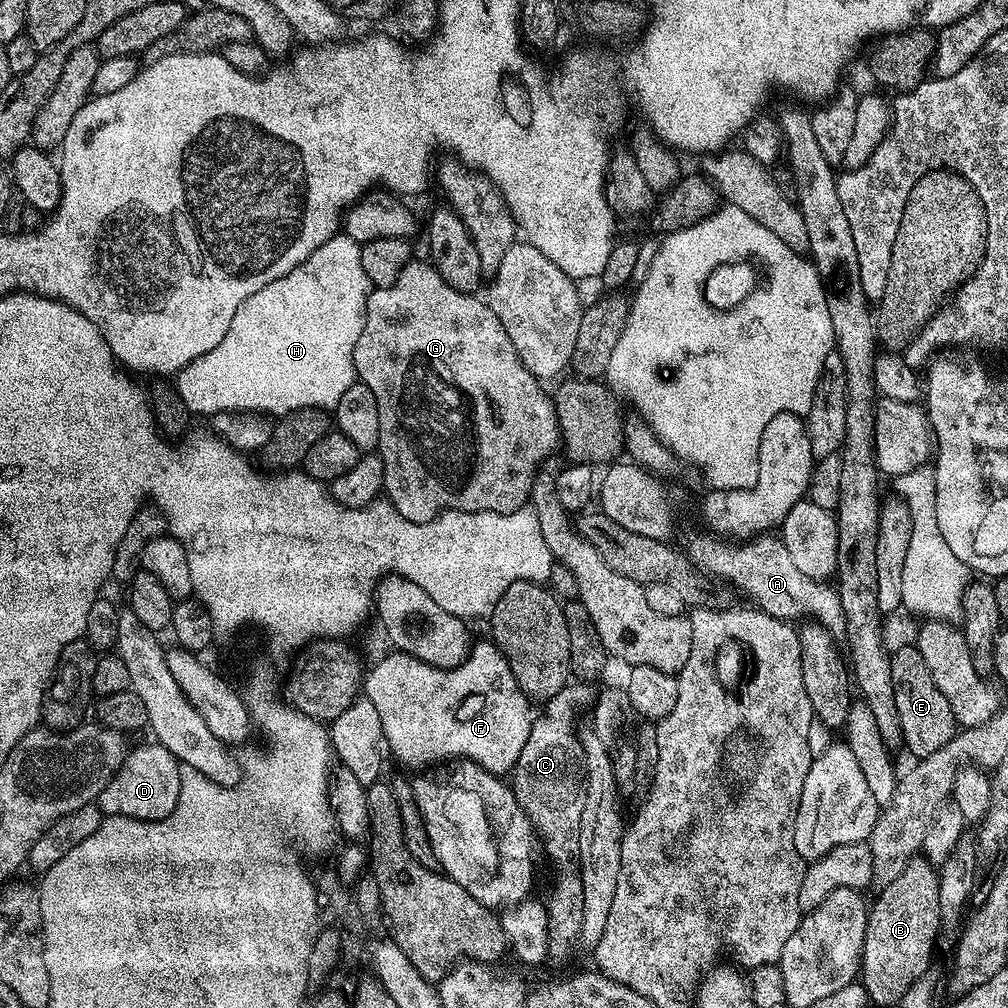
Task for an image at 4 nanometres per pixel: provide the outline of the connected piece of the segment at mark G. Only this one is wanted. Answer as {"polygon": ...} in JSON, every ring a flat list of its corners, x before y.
{"polygon":[[419,258,409,260,402,274,398,274,398,282,394,282,394,286,369,291,362,334,358,334,358,342,354,346,354,370,359,383,370,386,378,402,378,455,384,467,383,495,395,506,398,514,402,514,402,518,415,524,425,524,447,511,513,512,529,503,532,479,540,461,551,457,548,455,552,447,557,447,560,440,555,406,549,393,544,393,545,385,530,374,530,370,526,370,518,350,514,350,514,342,510,342,510,334,506,334,506,326,498,322,498,314,494,314,494,310,479,295,454,290,454,286,446,283,430,262,424,261,423,264]]}

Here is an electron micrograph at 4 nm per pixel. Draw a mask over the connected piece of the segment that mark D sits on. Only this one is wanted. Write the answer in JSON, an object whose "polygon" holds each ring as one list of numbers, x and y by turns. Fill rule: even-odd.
{"polygon":[[155,742,125,755,122,766,100,792,98,807,105,817,129,816,135,820,164,820,174,810,180,793,181,761]]}

